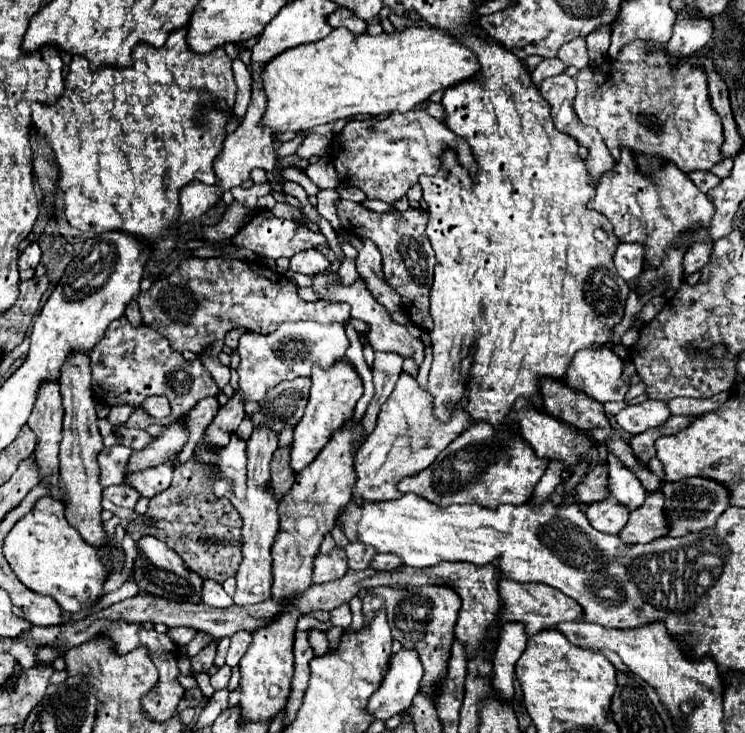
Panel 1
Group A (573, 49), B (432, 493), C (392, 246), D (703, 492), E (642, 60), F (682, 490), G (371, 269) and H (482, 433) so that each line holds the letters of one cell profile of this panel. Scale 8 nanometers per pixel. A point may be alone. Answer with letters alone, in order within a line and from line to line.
A
B H
C
D F
E
G

